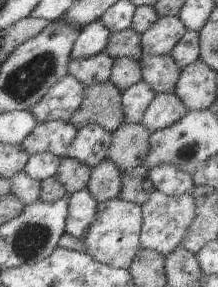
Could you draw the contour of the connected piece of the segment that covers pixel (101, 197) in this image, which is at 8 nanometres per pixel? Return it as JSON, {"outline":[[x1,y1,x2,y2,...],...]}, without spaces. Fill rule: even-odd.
{"outline":[[108,158,91,169,92,174,88,178,86,189,97,202,118,198,122,186,122,171]]}

